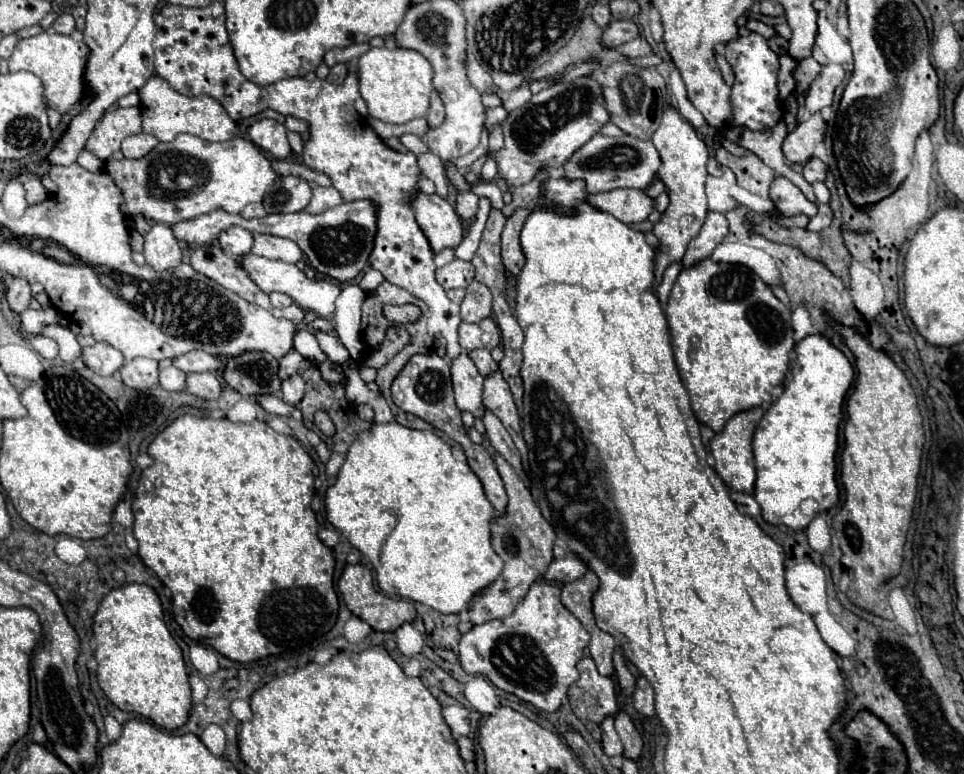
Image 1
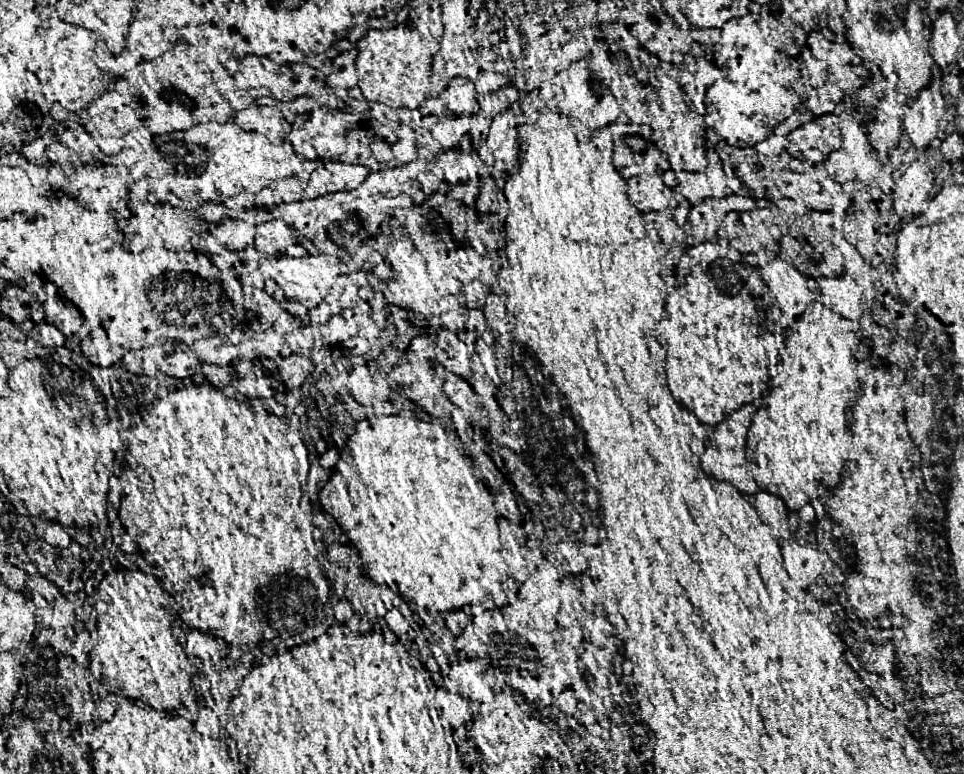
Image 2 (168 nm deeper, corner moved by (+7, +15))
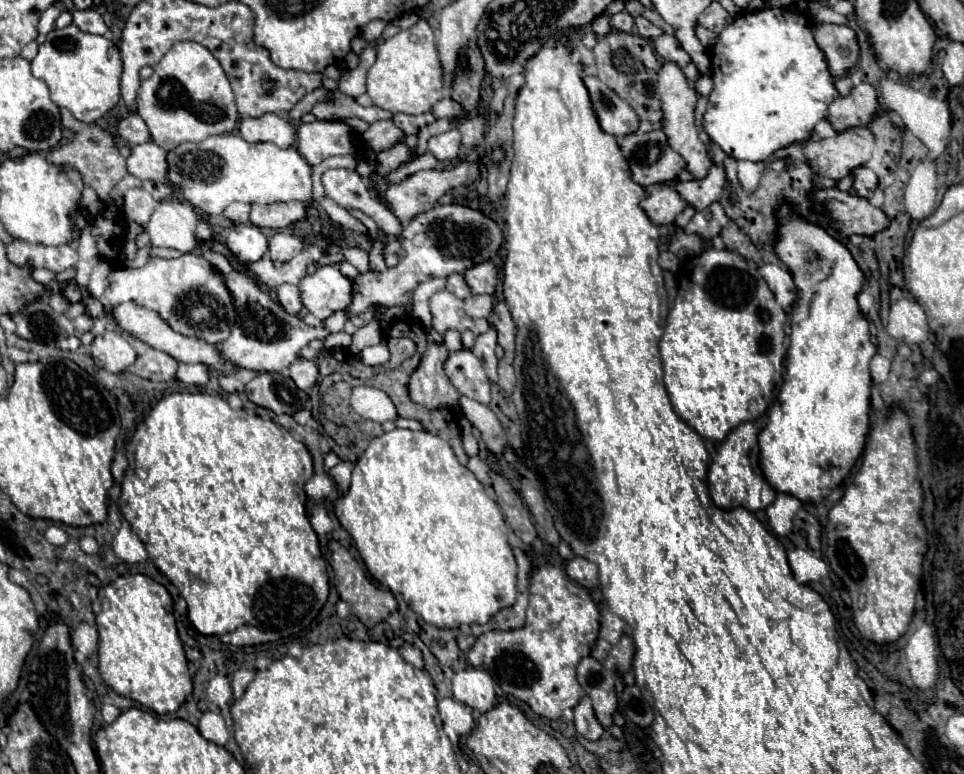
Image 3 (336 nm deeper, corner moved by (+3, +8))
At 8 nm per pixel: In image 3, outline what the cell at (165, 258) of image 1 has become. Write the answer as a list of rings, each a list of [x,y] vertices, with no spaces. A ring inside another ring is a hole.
[[[172,198],[158,204],[146,230],[150,234],[152,246],[174,248],[186,254],[196,246],[196,240],[194,240],[196,222],[198,222],[198,216],[194,208],[186,202]]]

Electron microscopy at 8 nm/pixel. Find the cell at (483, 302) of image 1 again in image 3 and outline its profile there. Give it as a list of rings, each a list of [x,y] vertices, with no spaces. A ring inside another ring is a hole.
[[[484,294],[484,296],[470,296],[464,300],[466,304],[466,312],[472,318],[488,318],[488,314],[492,312],[492,296]]]

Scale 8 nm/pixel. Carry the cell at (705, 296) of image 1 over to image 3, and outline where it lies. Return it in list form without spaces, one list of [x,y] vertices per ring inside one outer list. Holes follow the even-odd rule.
[[[706,248],[694,258],[690,284],[678,290],[660,340],[664,384],[674,412],[702,438],[722,442],[740,422],[756,420],[772,402],[772,392],[782,374],[786,312],[776,302],[756,264],[730,250]]]

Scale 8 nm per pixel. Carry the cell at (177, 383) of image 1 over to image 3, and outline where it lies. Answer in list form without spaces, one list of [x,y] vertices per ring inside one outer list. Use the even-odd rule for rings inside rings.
[[[180,362],[178,364],[178,370],[176,370],[176,378],[182,380],[184,384],[196,384],[196,386],[202,386],[208,382],[208,368],[204,364],[184,364]]]

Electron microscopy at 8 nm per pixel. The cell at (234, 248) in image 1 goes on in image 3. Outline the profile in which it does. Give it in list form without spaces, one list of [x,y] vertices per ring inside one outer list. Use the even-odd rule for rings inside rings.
[[[236,224],[226,234],[226,246],[242,262],[254,262],[268,250],[268,238],[254,224]]]

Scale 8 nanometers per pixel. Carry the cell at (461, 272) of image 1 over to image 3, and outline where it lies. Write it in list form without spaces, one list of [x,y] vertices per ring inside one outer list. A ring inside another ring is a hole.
[[[480,262],[462,272],[472,294],[492,294],[498,284],[498,272],[492,262]]]

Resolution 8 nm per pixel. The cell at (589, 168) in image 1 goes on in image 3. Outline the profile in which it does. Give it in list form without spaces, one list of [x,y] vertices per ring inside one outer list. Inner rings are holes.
[[[656,128],[650,132],[632,132],[618,140],[622,156],[630,162],[632,180],[640,186],[670,182],[684,170],[684,160],[668,146],[666,134]]]

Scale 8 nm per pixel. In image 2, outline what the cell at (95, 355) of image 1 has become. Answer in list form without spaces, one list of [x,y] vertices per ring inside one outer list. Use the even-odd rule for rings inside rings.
[[[96,327],[88,337],[82,339],[82,355],[102,367],[110,367],[122,359],[124,347],[112,345],[106,331],[102,327]]]

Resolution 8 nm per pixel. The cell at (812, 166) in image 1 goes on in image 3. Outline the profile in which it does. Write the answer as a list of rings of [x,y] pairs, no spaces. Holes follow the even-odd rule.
[[[866,166],[852,168],[852,172],[850,172],[850,174],[852,174],[852,178],[854,178],[852,188],[856,190],[856,196],[870,198],[870,194],[874,192],[874,188],[876,188],[876,184],[878,184],[876,174],[874,174],[870,168],[866,168]]]

